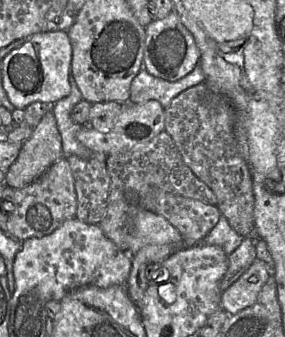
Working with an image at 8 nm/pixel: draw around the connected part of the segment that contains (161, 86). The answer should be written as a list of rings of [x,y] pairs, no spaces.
[[[199,65],[177,81],[167,81],[155,77],[142,68],[131,83],[129,101],[132,103],[145,103],[156,100],[166,109],[182,91],[205,80],[206,76]]]

